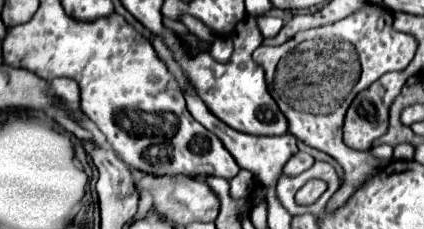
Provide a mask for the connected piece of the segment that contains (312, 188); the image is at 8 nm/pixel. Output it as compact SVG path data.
M318 179L309 180L304 186L298 190L295 200L299 205L310 205L319 199L325 192L327 184Z

